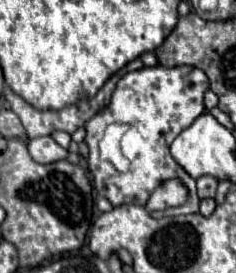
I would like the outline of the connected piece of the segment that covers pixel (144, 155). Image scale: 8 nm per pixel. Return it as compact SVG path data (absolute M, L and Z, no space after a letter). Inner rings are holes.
M155 65L155 67L143 67L143 69L139 69L139 71L131 71L131 73L125 73L121 79L119 79L119 83L117 83L117 87L115 87L115 91L113 91L113 97L111 97L111 101L109 101L109 105L103 109L103 111L99 111L95 117L91 117L85 125L83 125L83 129L85 129L85 143L87 143L87 147L89 147L89 171L91 171L91 175L93 175L93 185L95 185L95 189L97 189L97 193L101 195L101 197L105 197L105 199L109 199L115 207L119 207L119 205L125 205L125 203L133 203L133 205L145 205L147 203L147 199L151 197L151 193L161 185L161 183L165 183L165 181L169 181L169 179L179 179L184 185L189 189L189 197L187 197L187 201L185 204L181 206L181 215L193 214L199 212L199 204L200 199L197 194L196 188L196 180L193 179L184 169L181 169L175 161L173 161L173 157L171 157L171 153L169 153L169 145L171 145L171 141L183 131L183 129L187 129L203 111L205 111L205 105L203 105L203 95L205 95L205 91L209 89L209 79L207 79L207 75L201 71L201 69L197 69L197 67L191 67L191 65L181 65L181 67L163 67L163 65ZM111 125L127 125L127 131L123 131L123 135L119 137L119 149L121 149L121 153L123 153L123 157L127 159L127 161L131 161L131 167L127 169L127 171L117 171L111 163L107 163L107 161L101 161L99 159L99 149L97 149L97 143L99 143L99 139L101 139L101 135L105 137L105 133L107 133L107 129L111 127Z

